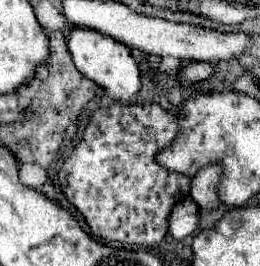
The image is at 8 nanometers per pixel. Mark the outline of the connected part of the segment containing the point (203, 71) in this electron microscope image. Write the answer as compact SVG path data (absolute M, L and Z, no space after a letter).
M190 62L190 66L186 66L184 72L182 72L182 82L188 86L188 84L194 84L194 82L206 80L212 74L214 74L212 64L208 64L208 62Z

